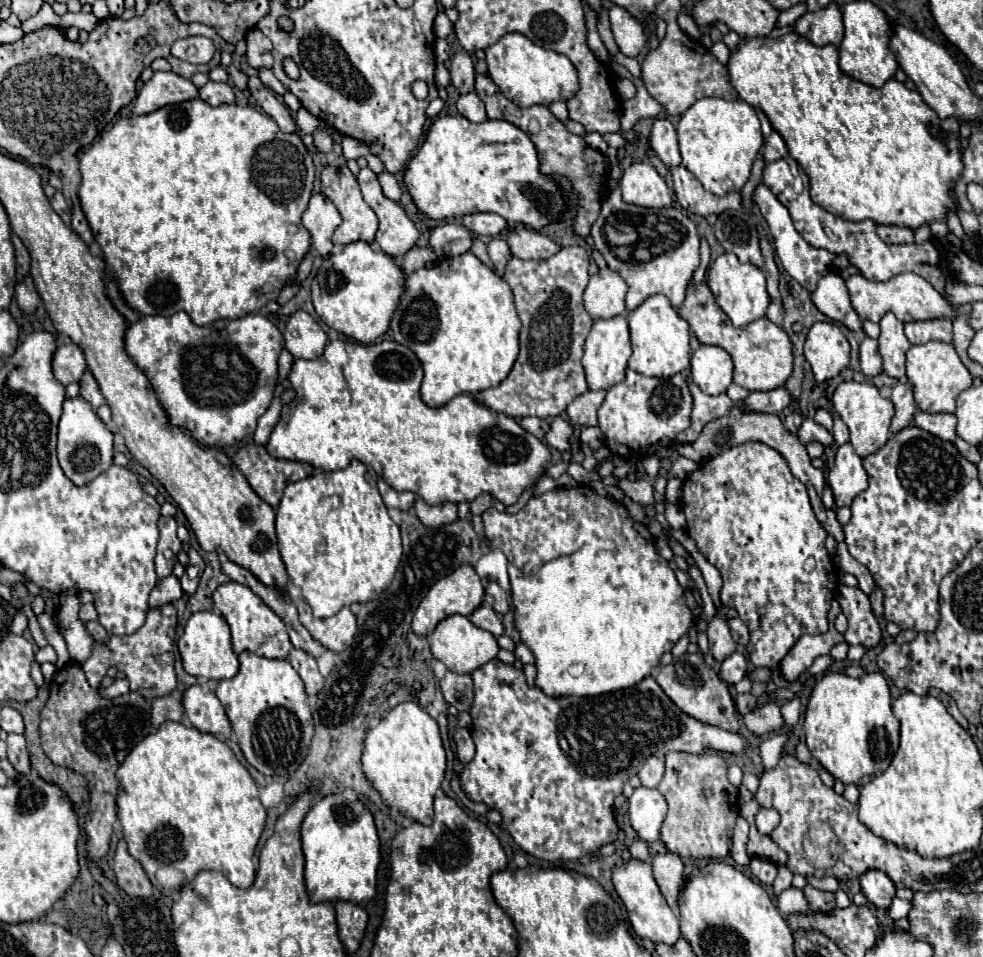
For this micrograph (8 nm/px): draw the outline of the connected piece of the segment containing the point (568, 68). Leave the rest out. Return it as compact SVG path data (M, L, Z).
M510 32L496 44L488 46L486 64L488 76L500 88L500 92L522 108L534 104L550 104L554 100L568 100L578 92L578 76L572 62L558 52L532 44L524 34L518 32Z

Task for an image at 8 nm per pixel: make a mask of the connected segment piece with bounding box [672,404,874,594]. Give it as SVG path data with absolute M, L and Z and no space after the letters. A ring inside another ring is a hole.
M734 404L732 410L730 410L730 414L722 416L722 418L718 418L718 420L708 422L696 442L692 442L692 444L676 444L676 446L672 446L672 450L674 450L678 456L690 458L690 460L702 464L704 460L710 460L712 456L718 456L718 454L726 452L728 448L734 448L734 446L744 444L744 442L762 442L762 444L768 444L770 448L778 450L778 452L786 458L786 462L788 462L792 474L794 474L800 482L806 484L808 494L810 494L810 502L812 502L812 508L814 508L818 520L824 524L826 532L832 534L832 536L838 540L838 552L836 552L836 556L838 556L838 566L840 566L840 570L842 570L842 572L848 572L848 574L854 574L854 576L858 578L860 590L870 594L872 588L874 588L872 574L868 572L868 568L864 568L860 562L856 562L856 560L848 554L846 544L844 544L844 532L842 532L842 526L840 526L838 520L836 520L836 512L834 512L834 510L826 510L826 508L822 506L822 490L824 490L824 474L822 474L822 470L816 470L816 468L812 466L812 462L810 462L810 458L808 458L808 454L806 454L806 446L804 446L794 434L790 434L790 432L784 428L784 424L782 424L782 420L780 420L778 414L748 412L742 404Z

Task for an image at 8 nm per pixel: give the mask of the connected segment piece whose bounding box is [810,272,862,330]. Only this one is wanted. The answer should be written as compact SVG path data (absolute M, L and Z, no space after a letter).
M836 272L822 276L816 284L816 290L810 294L816 308L828 316L830 320L842 322L848 330L862 328L860 318L856 316L854 308L850 306L850 296L844 284L844 278Z

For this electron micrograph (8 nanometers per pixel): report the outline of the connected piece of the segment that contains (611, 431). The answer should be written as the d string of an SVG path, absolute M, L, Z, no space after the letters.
M626 370L626 378L608 388L604 404L598 410L598 426L610 452L624 460L636 460L670 448L674 438L690 426L692 396L682 374L670 378L646 378Z

